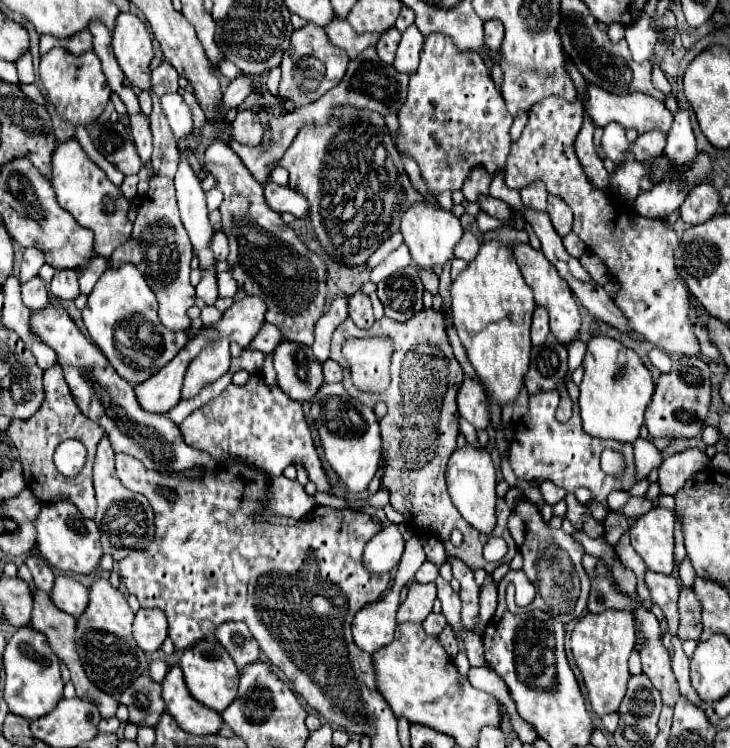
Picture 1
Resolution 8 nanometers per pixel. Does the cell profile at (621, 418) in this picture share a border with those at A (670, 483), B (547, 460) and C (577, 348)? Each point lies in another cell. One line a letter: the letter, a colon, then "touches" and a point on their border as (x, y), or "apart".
A: apart
B: touches (590, 434)
C: touches (584, 355)

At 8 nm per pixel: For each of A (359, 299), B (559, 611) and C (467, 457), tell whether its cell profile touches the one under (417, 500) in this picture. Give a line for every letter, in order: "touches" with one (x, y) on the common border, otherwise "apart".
A: touches (358, 326)
B: touches (510, 531)
C: touches (458, 509)

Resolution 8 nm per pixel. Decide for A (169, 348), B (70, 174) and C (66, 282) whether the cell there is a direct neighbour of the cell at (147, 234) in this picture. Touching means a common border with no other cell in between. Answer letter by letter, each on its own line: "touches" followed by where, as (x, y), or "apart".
A: touches (148, 286)
B: touches (123, 242)
C: apart

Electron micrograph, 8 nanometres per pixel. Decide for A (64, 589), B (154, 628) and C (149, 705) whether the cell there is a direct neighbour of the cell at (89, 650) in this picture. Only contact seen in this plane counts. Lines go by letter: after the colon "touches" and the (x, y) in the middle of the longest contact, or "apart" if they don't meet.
A: touches (87, 604)
B: touches (134, 638)
C: touches (130, 684)

